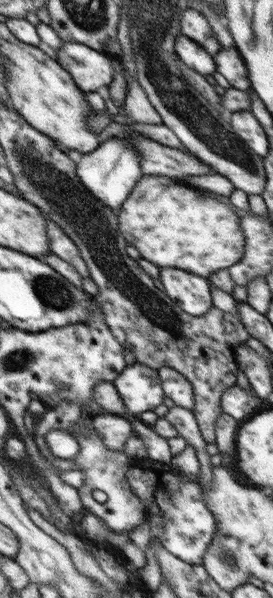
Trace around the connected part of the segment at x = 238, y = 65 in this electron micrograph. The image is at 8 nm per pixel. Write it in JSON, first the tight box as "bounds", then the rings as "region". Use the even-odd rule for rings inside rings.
{"bounds":[214,46,252,92],"region":[[[235,46],[220,50],[214,55],[214,62],[216,71],[229,82],[231,87],[246,92],[252,89],[247,67]]]}

